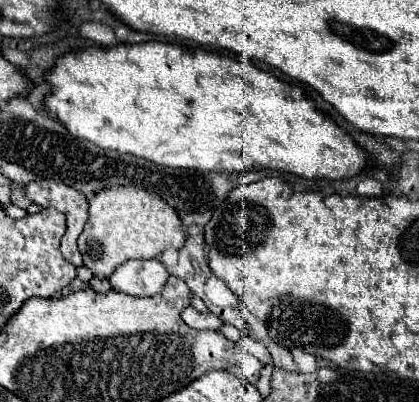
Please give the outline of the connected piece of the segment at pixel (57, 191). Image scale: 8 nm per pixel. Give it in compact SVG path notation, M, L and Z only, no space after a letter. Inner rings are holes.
M52 179L29 183L23 191L33 203L41 205L43 209L57 209L67 217L67 233L61 241L61 253L69 263L73 263L75 267L81 267L83 261L77 249L77 239L89 215L89 203L85 195L81 195L77 189L65 183L57 183Z

